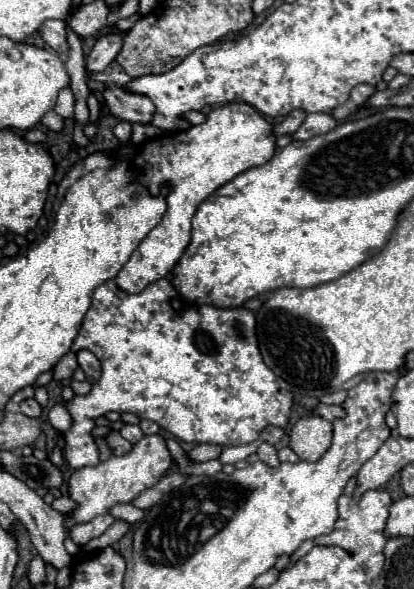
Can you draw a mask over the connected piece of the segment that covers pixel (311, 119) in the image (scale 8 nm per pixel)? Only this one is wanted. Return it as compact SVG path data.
M307 114L305 122L299 126L299 130L293 134L295 140L309 140L311 136L323 136L323 132L331 132L337 122L329 114Z

